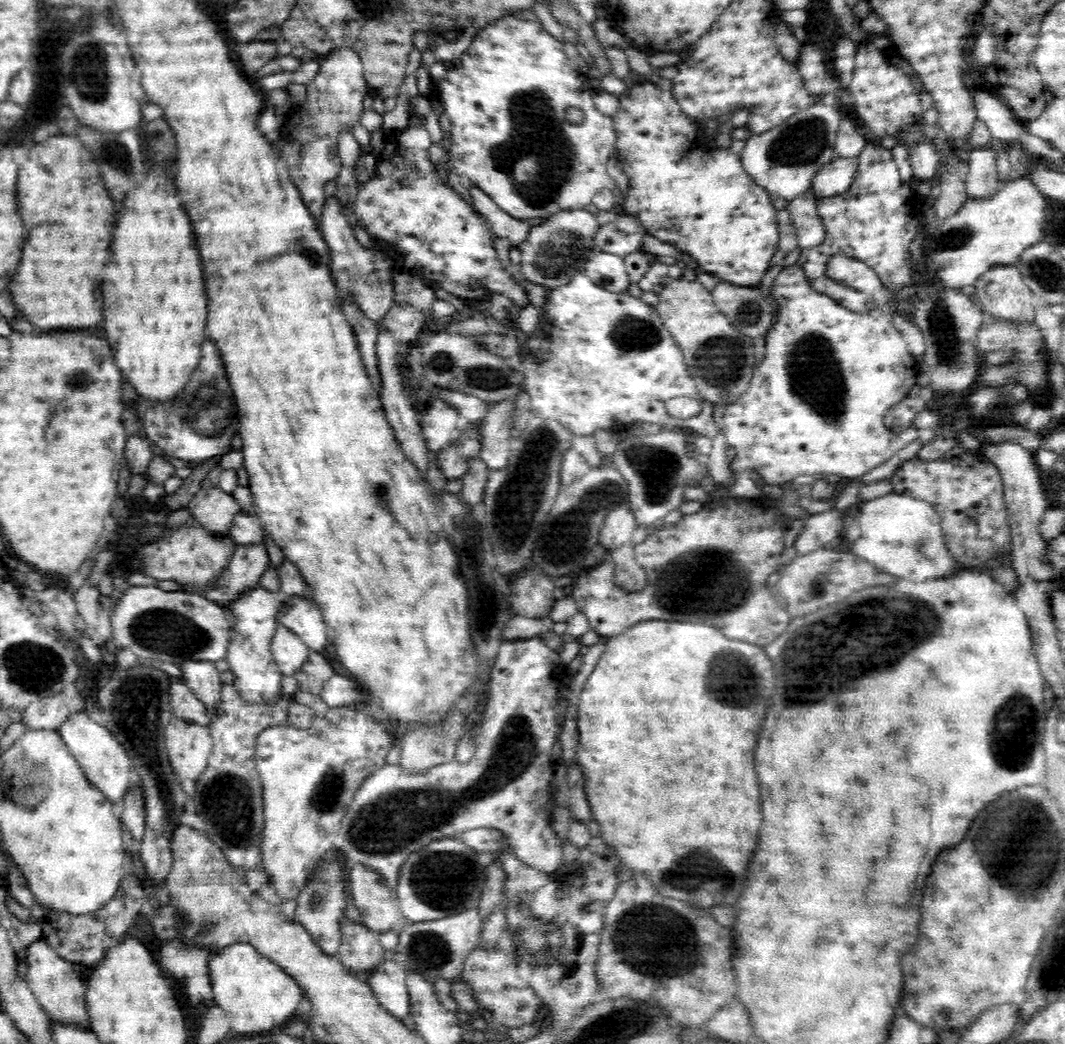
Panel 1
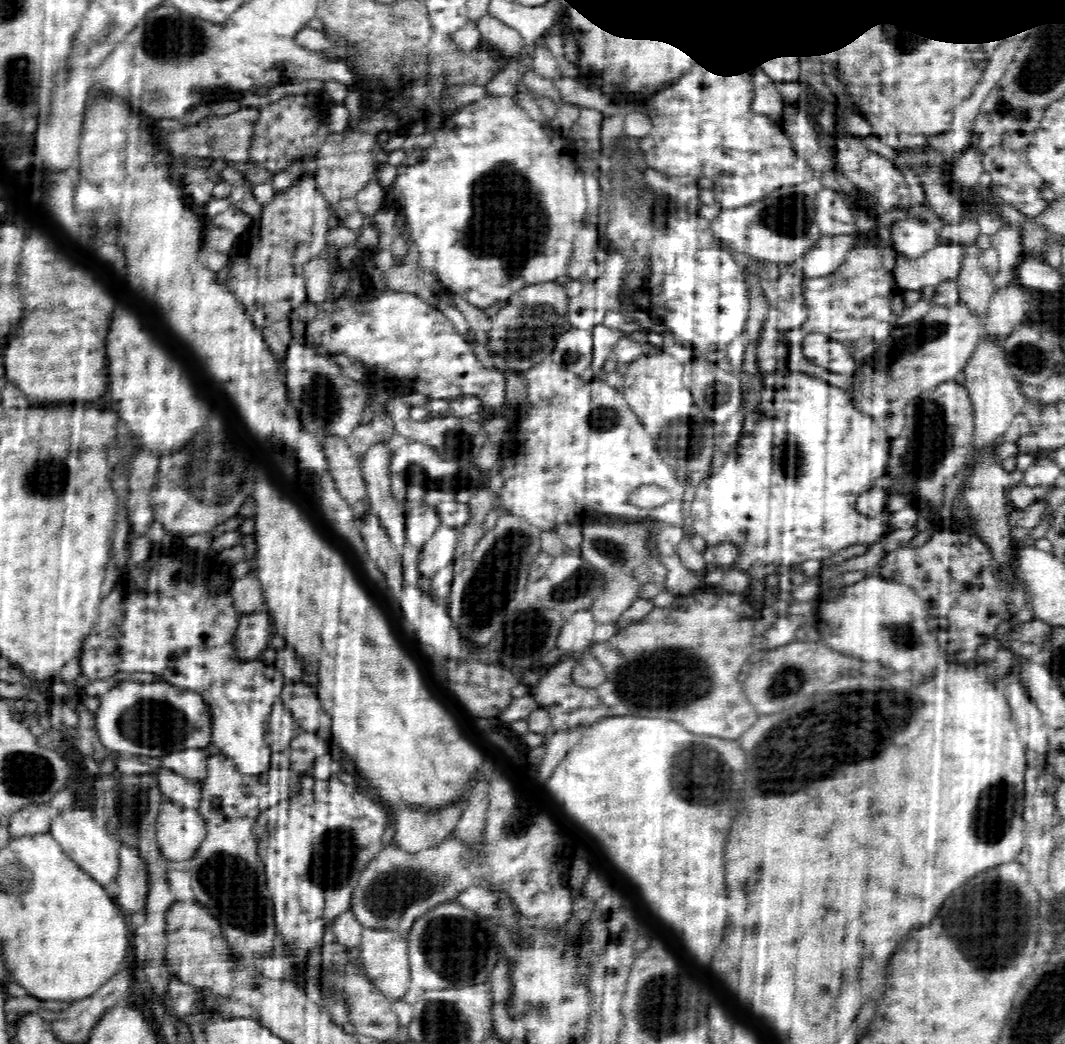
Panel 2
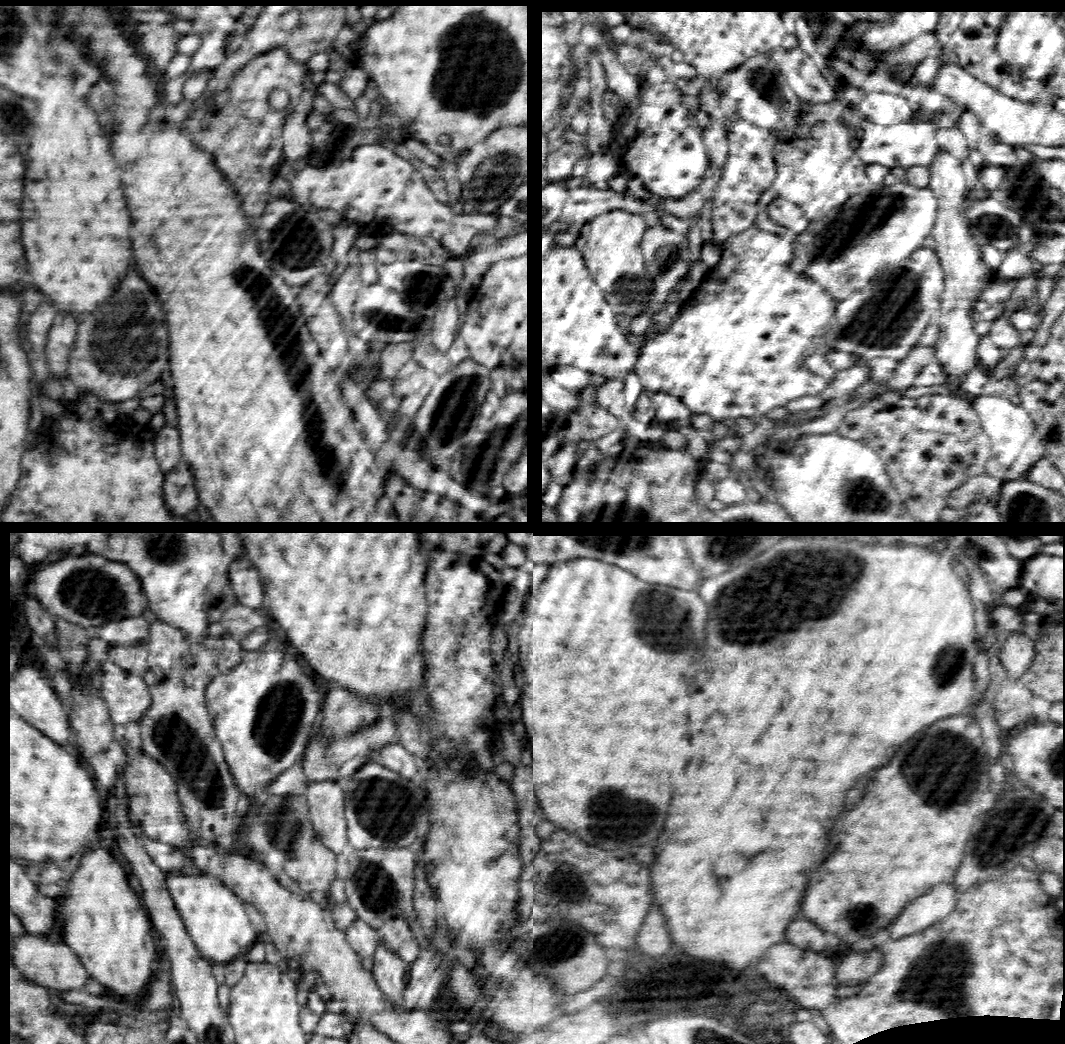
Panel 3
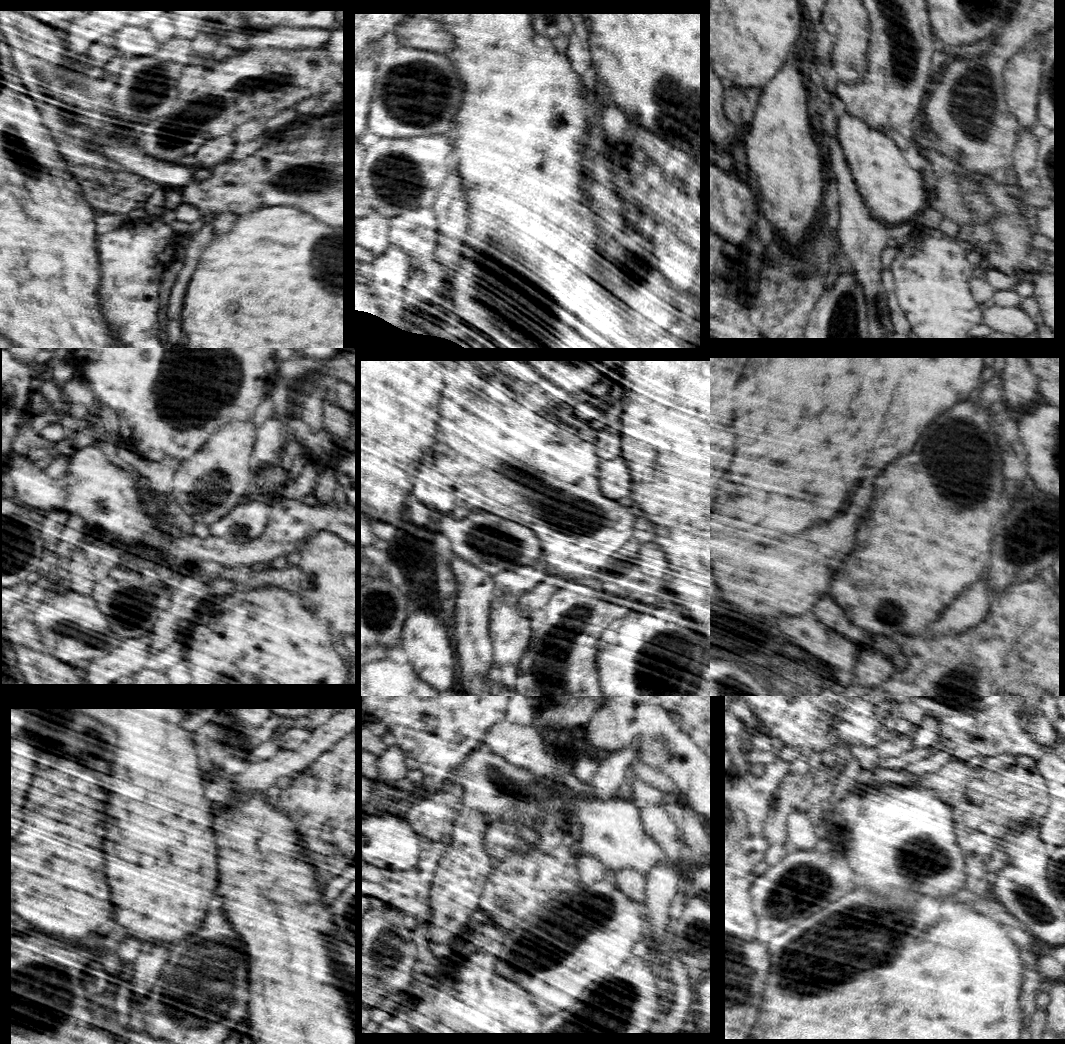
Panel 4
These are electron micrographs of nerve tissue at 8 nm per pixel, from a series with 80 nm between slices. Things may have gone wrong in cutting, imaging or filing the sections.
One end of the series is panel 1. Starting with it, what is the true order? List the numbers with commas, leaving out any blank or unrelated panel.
1, 2, 3, 4

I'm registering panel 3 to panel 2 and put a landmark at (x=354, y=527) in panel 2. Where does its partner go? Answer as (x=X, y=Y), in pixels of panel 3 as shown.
(x=325, y=359)

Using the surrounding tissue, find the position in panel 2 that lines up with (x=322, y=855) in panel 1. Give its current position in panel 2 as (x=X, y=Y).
(x=332, y=925)

